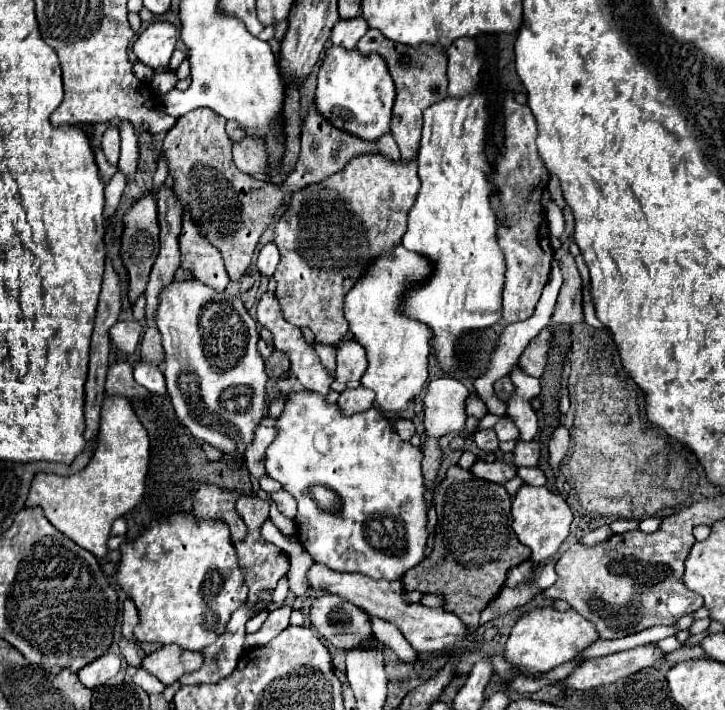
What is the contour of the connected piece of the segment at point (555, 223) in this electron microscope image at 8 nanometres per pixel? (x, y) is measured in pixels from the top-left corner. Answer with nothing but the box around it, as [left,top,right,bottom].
[544,200,564,236]

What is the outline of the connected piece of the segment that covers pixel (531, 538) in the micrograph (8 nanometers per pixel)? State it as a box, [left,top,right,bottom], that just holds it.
[512,484,572,564]

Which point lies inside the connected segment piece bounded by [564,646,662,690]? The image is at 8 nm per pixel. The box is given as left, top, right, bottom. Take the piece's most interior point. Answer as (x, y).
(607, 669)

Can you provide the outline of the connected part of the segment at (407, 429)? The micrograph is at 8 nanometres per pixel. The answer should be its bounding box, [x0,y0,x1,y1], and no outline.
[396,420,414,442]

